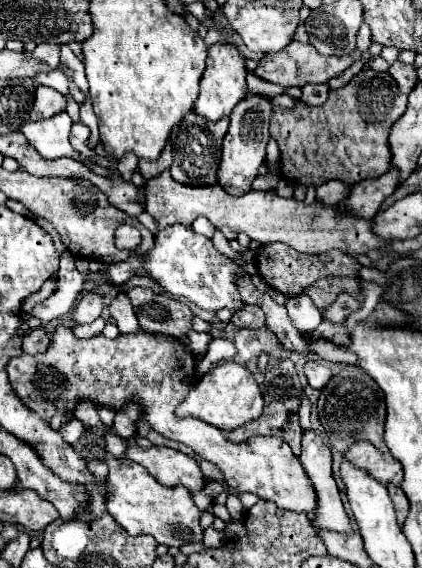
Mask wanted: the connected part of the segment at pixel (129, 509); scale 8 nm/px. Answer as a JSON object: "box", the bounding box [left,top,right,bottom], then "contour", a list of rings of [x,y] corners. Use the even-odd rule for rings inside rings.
{"box":[106,456,204,546],"contour":[[[106,456],[106,464],[110,468],[108,484],[112,488],[110,500],[108,500],[108,514],[132,536],[138,534],[150,534],[156,538],[158,544],[166,546],[184,546],[190,542],[200,542],[204,536],[204,530],[200,526],[200,510],[190,498],[190,492],[186,488],[166,488],[154,480],[136,462],[130,462],[126,458],[114,458]]]}

